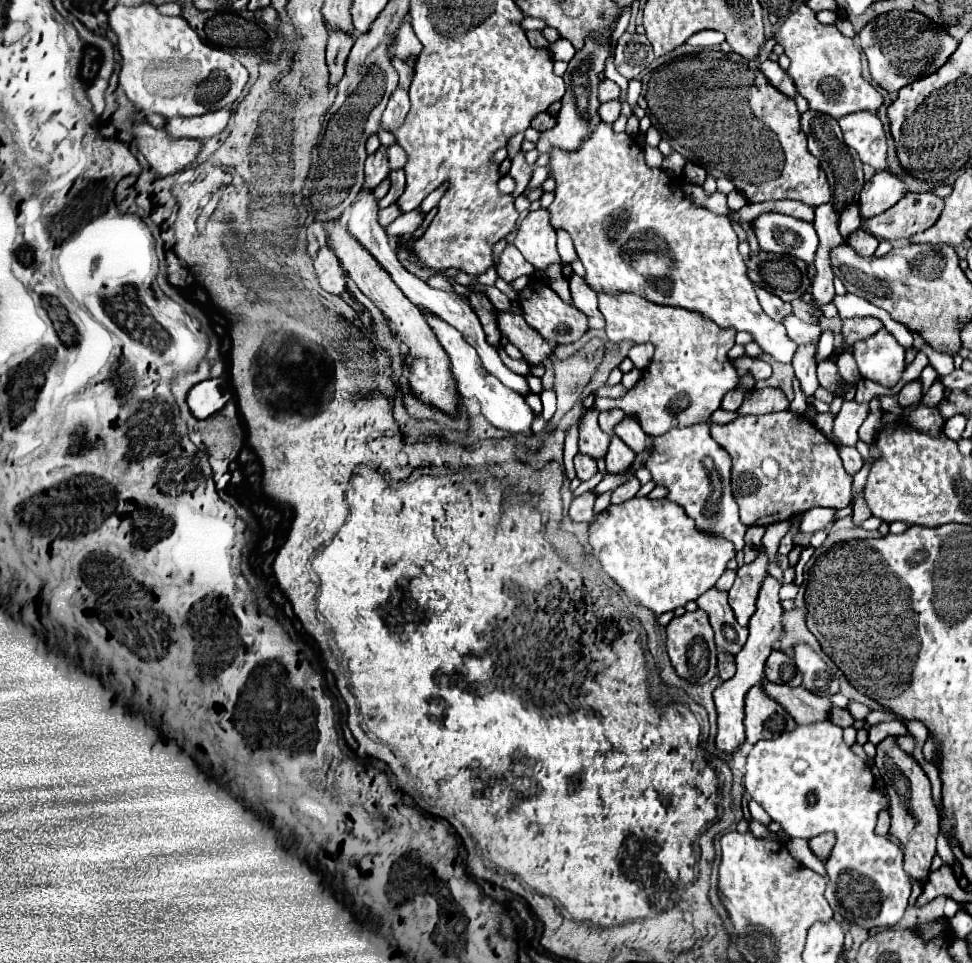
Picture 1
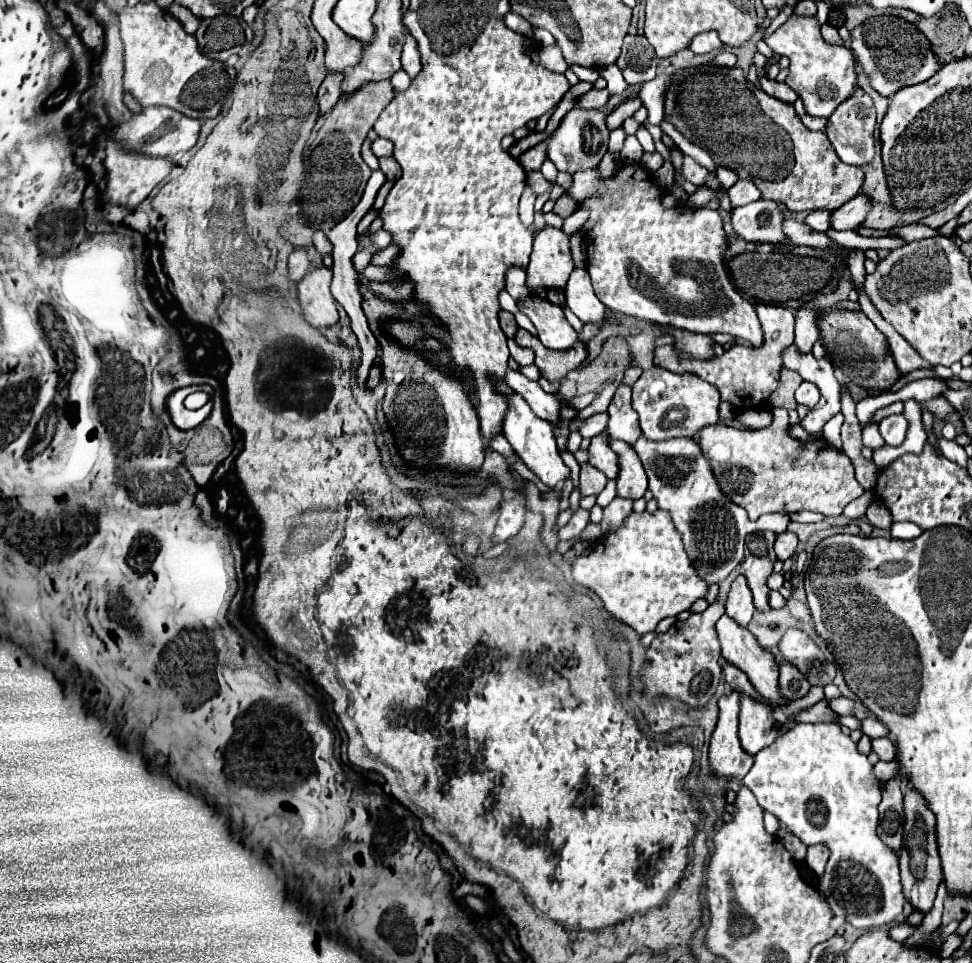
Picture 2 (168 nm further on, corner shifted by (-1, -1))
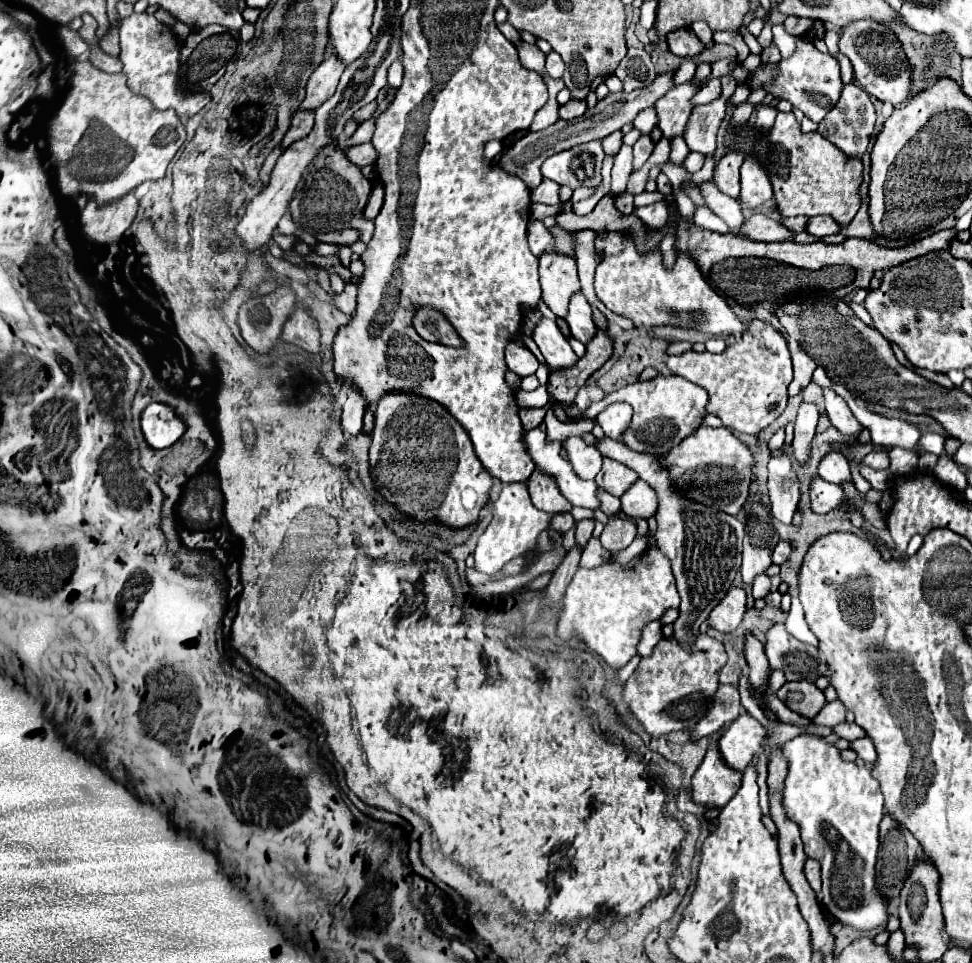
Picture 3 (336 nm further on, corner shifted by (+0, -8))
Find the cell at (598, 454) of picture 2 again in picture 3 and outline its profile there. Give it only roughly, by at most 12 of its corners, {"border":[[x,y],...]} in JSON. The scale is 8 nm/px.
{"border":[[610,458],[596,484],[620,498],[636,480],[634,470]]}

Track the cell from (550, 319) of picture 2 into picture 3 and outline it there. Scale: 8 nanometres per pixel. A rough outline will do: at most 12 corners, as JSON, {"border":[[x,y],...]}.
{"border":[[544,318],[534,342],[548,366],[572,368],[578,356],[554,320]]}

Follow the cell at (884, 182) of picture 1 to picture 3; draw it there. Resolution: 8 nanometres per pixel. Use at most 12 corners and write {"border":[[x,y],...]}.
{"border":[[812,216],[806,232],[822,238],[838,234],[840,226],[830,216]]}

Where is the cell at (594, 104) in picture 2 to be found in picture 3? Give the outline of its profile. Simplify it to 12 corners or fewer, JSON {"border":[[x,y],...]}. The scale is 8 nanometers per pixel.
{"border":[[570,100],[560,106],[558,116],[572,120],[586,112],[586,102]]}

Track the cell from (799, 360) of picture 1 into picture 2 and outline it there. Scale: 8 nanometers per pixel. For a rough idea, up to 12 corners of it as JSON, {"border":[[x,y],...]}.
{"border":[[803,381],[795,393],[797,403],[815,407],[819,401],[817,385]]}

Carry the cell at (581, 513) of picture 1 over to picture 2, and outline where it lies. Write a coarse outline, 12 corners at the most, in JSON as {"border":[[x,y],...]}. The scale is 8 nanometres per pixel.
{"border":[[579,507],[559,529],[559,539],[573,539],[589,523],[589,511]]}

